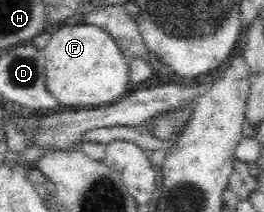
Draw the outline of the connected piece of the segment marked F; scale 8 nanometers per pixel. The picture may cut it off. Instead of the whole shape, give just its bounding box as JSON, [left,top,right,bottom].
[42,22,129,109]

